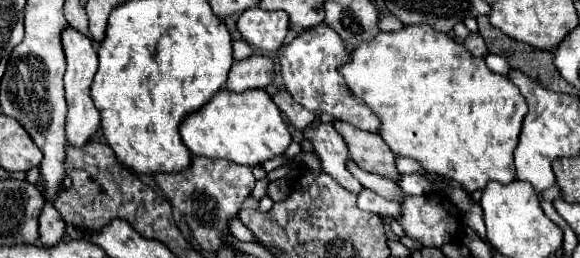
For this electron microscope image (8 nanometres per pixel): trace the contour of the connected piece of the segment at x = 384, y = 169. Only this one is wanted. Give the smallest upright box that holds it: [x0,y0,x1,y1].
[332,120,400,180]

